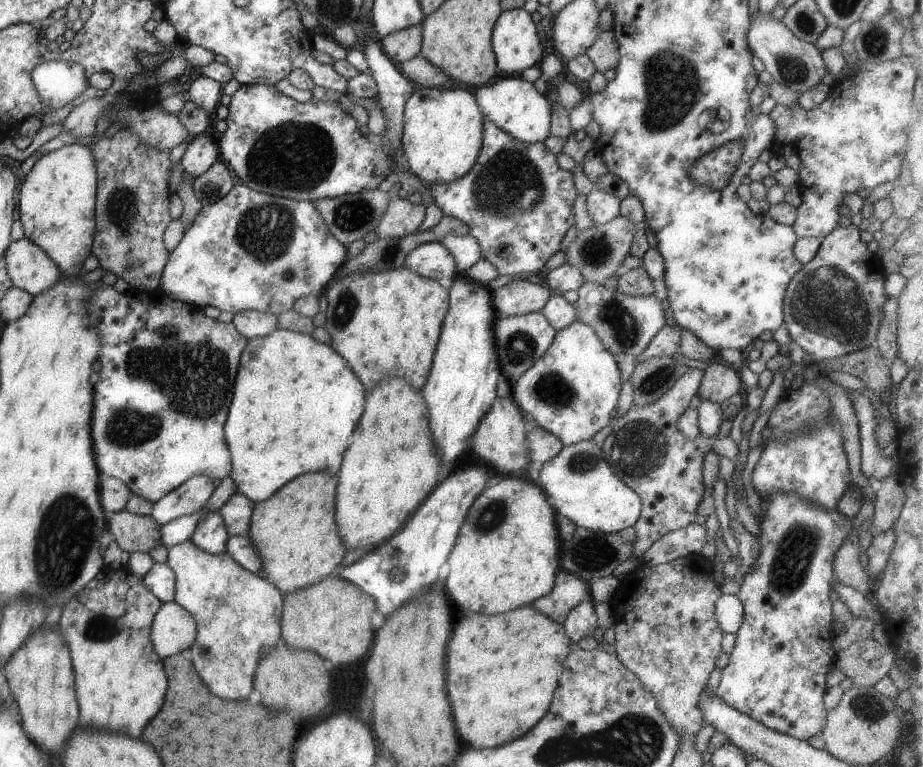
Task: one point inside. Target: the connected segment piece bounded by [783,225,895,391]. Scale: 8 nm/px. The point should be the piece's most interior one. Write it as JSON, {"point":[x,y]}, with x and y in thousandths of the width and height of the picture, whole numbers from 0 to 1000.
{"point":[902,398]}

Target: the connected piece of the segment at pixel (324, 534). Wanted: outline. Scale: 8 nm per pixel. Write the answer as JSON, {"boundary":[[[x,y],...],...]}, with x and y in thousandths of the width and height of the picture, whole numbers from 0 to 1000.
{"boundary":[[[355,615],[327,618],[308,631],[290,652],[276,656],[270,700],[286,728],[286,751],[307,774],[342,761],[371,733],[375,712],[368,704],[362,681],[362,647],[366,621]]]}

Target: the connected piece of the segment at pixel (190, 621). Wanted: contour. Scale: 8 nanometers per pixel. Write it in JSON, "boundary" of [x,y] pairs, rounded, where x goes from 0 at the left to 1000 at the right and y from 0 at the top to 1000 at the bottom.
{"boundary":[[[190,782],[174,787],[164,814],[164,836],[173,858],[203,847],[213,831],[213,811]]]}

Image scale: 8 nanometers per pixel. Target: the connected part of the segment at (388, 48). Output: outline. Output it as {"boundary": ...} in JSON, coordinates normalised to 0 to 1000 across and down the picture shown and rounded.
{"boundary":[[[453,31],[424,42],[412,50],[415,66],[429,85],[444,78],[456,66],[458,53],[458,31]]]}

